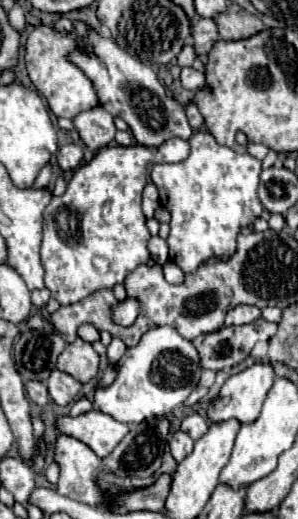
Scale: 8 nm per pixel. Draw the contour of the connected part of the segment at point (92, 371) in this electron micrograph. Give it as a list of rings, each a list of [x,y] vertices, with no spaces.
[[[77,338],[75,342],[67,344],[61,356],[57,358],[57,370],[67,372],[79,384],[85,384],[99,372],[99,354],[89,342]]]

